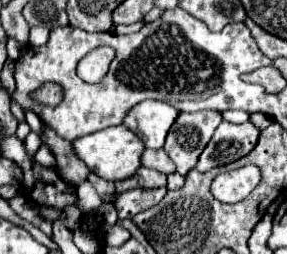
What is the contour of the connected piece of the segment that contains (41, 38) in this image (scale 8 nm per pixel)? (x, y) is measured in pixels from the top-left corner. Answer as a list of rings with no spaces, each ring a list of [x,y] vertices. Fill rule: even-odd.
[[[32,27],[30,29],[30,46],[40,47],[47,42],[50,31],[46,27]]]

